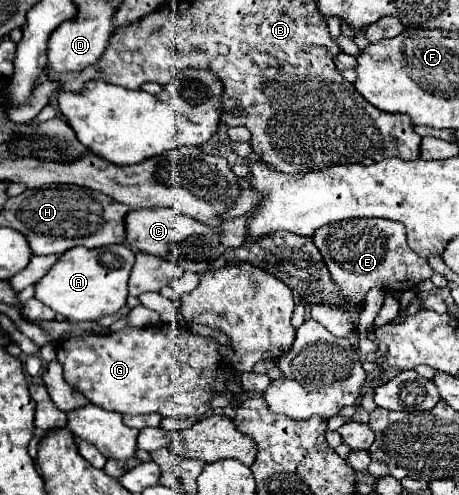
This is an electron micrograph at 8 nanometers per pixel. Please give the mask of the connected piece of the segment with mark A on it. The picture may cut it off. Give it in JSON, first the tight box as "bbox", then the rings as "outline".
{"bbox":[36,244,134,322],"outline":[[[112,244],[88,250],[76,246],[66,250],[58,262],[36,282],[36,298],[50,306],[58,316],[74,322],[96,320],[106,314],[116,314],[128,296],[128,276],[130,264],[134,264],[134,254],[124,244]]]}

